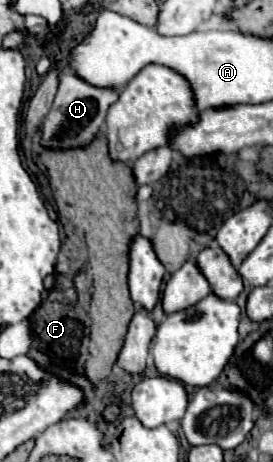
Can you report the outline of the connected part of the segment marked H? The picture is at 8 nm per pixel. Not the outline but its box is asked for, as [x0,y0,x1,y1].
[41,72,117,150]

